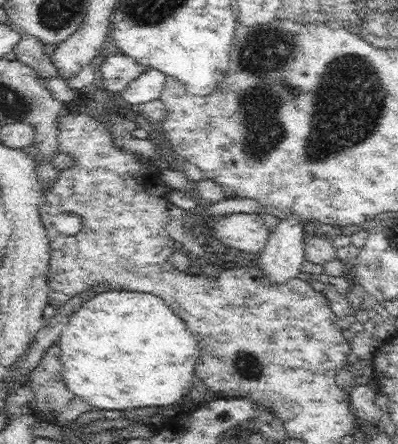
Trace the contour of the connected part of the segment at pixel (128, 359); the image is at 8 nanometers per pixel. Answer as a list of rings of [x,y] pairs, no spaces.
[[[111,289],[83,301],[69,317],[57,343],[68,389],[85,399],[92,409],[104,409],[109,415],[126,409],[167,407],[180,402],[189,394],[199,357],[199,343],[184,320],[162,298],[146,292]]]

